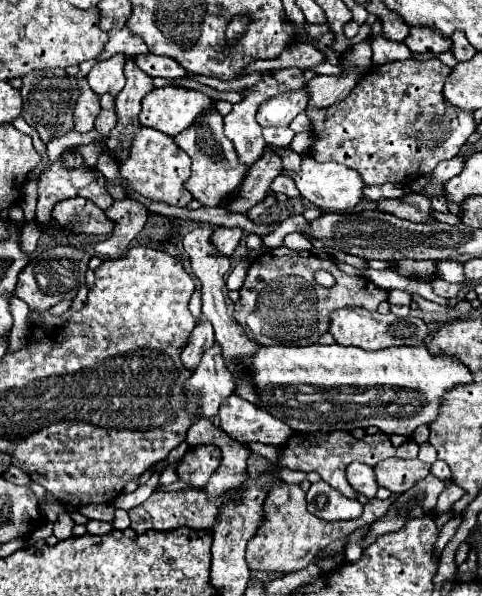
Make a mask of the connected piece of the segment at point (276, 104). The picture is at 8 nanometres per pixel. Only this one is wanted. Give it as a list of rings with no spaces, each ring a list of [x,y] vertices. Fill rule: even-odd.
[[[298,89],[286,95],[274,95],[270,101],[262,103],[258,109],[258,125],[260,127],[288,127],[292,119],[306,109],[306,91]]]

